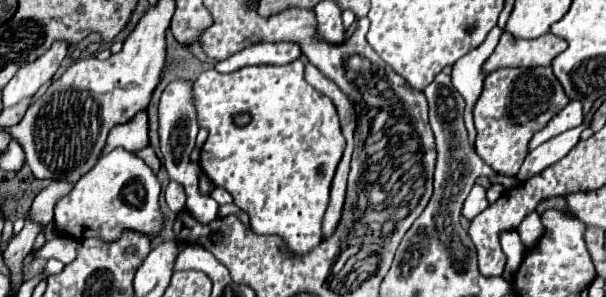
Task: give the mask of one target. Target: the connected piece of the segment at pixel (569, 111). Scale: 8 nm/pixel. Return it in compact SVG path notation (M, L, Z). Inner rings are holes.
M572 100L568 106L564 106L550 122L548 126L544 126L544 130L540 130L540 134L534 134L532 136L532 142L528 144L528 150L534 150L538 148L540 144L544 144L546 140L570 130L570 128L576 128L580 126L584 120L584 112L582 112L582 102L578 100Z

